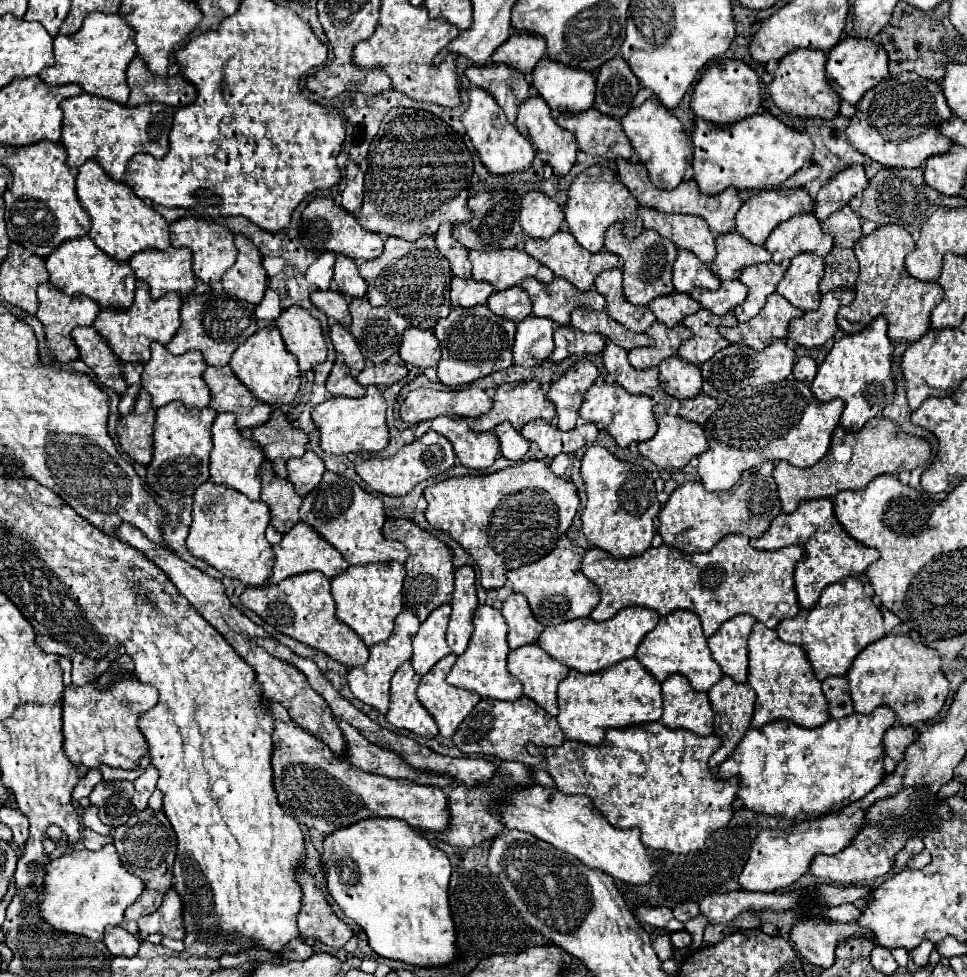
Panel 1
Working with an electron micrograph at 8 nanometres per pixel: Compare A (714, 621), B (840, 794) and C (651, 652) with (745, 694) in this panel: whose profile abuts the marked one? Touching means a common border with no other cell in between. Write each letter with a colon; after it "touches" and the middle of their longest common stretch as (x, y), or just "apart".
A: apart
B: touches (734, 749)
C: touches (715, 683)

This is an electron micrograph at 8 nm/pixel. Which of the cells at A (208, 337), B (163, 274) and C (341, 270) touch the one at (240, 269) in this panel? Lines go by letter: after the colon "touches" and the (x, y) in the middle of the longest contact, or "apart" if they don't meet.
A: touches (232, 295)
B: apart
C: apart

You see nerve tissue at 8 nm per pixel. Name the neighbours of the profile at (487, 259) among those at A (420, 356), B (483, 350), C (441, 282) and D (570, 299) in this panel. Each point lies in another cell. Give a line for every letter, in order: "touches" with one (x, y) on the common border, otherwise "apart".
A: apart
B: apart
C: apart
D: touches (538, 280)

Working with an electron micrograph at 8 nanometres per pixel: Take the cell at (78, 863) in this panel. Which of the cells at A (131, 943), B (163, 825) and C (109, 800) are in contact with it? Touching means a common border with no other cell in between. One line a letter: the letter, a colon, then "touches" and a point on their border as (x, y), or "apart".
A: touches (105, 928)
B: touches (130, 873)
C: apart

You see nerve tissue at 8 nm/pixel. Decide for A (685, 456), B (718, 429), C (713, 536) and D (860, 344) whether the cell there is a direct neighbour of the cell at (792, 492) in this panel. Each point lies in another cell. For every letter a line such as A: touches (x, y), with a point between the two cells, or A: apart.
A: apart
B: touches (817, 461)
C: touches (776, 488)
D: touches (861, 427)

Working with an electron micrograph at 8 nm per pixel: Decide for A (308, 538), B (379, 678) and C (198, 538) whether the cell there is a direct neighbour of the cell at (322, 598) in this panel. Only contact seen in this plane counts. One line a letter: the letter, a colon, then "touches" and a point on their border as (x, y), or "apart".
A: touches (302, 574)
B: touches (364, 664)
C: touches (258, 587)

